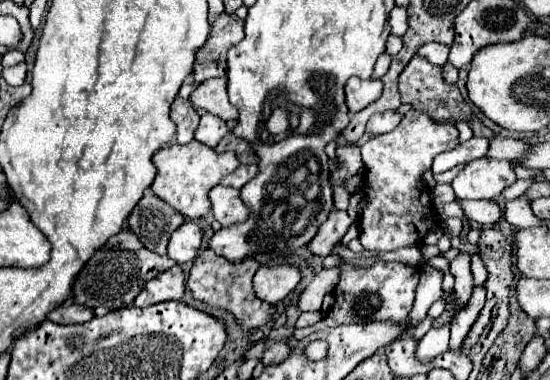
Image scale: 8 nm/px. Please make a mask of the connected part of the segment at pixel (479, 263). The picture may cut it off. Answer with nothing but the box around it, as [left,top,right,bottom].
[471,253,487,285]

